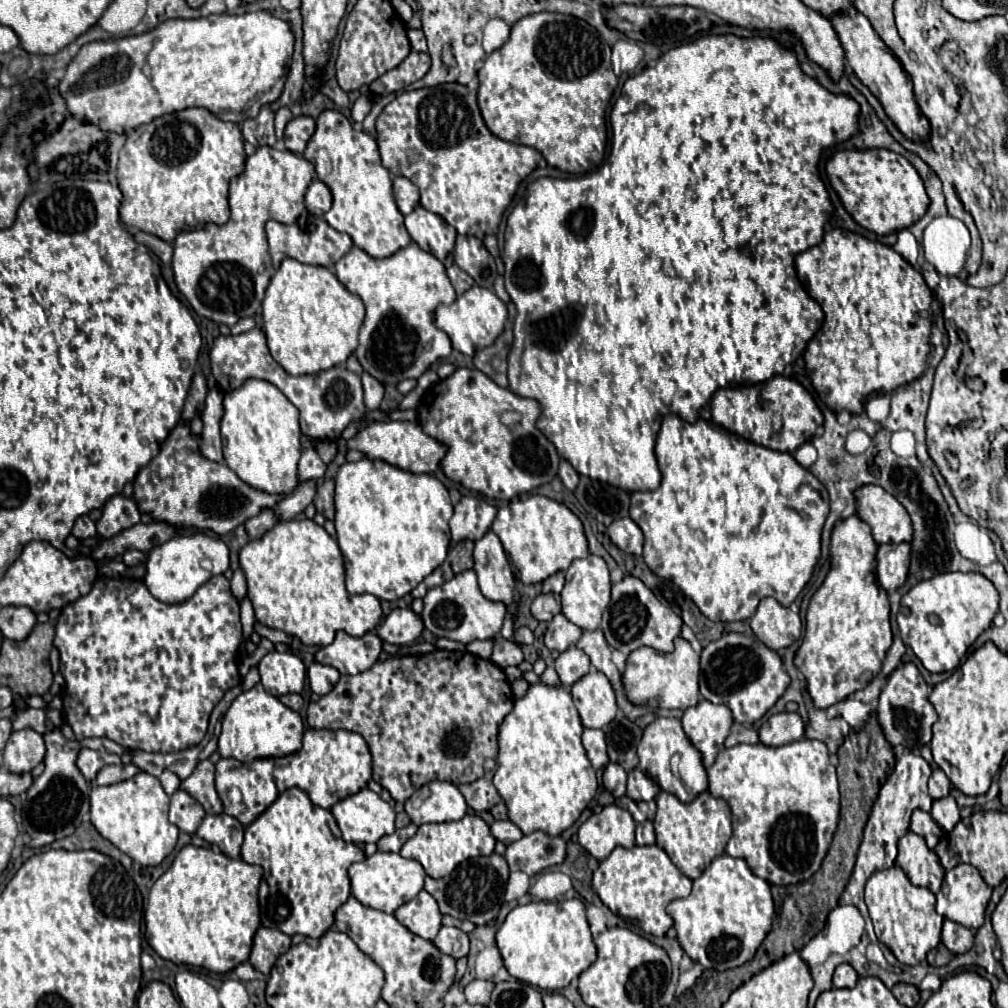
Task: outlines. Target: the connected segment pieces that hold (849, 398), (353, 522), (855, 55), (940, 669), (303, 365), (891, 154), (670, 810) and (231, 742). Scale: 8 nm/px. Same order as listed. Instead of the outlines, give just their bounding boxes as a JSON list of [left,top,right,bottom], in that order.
[[795,229,933,413],[335,459,453,599],[831,11,931,143],[897,573,999,673],[263,259,365,375],[825,149,929,235],[653,791,733,879],[219,683,303,763]]

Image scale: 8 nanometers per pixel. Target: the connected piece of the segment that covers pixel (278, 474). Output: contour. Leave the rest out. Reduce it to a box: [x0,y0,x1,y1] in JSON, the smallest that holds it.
[221,379,299,495]

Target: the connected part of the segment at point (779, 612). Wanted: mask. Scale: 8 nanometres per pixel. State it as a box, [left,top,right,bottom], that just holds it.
[751,597,801,651]

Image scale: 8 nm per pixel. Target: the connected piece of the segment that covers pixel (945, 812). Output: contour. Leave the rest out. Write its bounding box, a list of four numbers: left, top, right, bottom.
[931,795,959,833]

